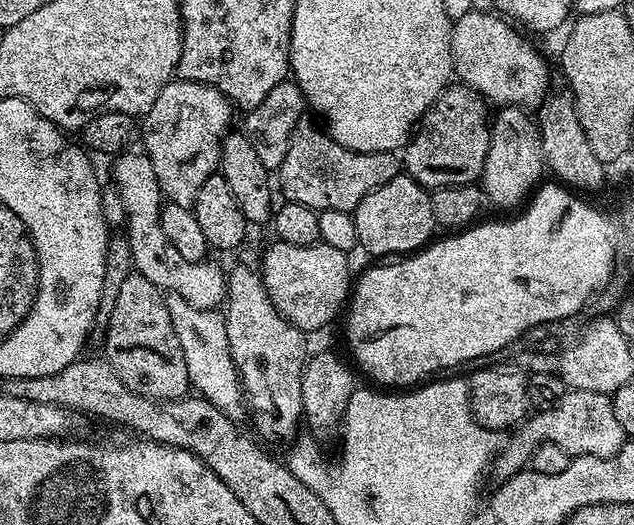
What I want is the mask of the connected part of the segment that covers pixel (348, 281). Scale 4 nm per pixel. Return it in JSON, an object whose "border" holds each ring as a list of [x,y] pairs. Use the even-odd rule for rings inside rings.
{"border":[[[279,240],[273,241],[273,246],[264,254],[262,273],[265,290],[276,310],[290,324],[294,324],[300,330],[311,332],[328,326],[336,318],[336,313],[341,313],[342,307],[349,301],[350,291],[354,286],[354,273],[348,267],[349,255],[338,252],[338,248],[330,248],[330,244],[319,241],[313,246],[299,246],[298,244],[286,244]]]}

